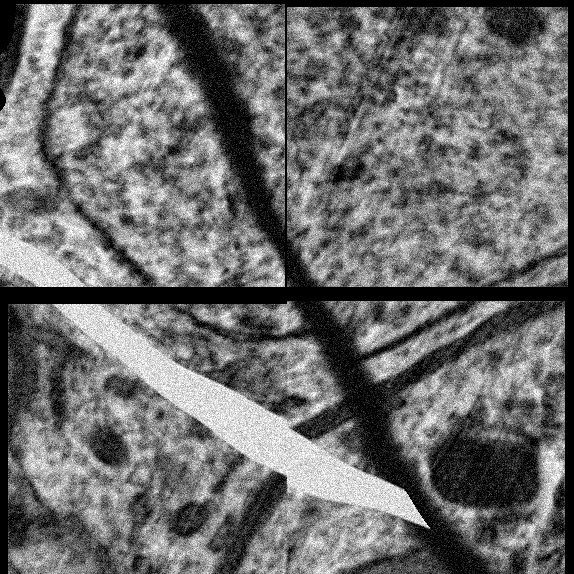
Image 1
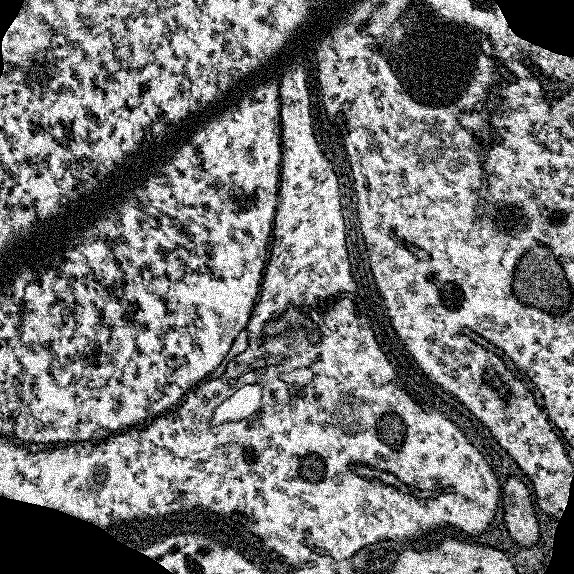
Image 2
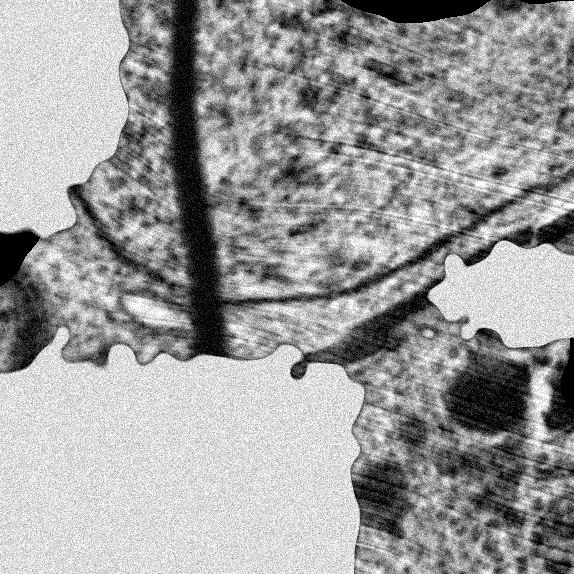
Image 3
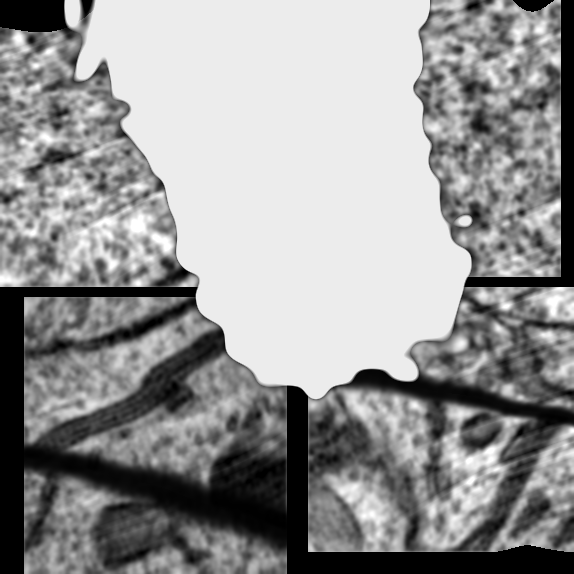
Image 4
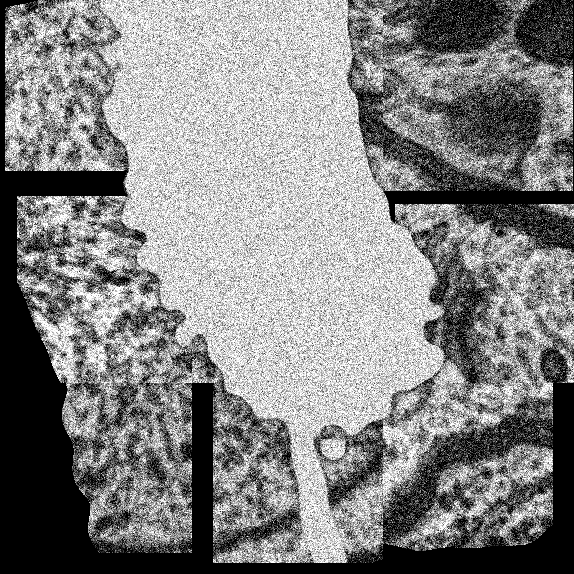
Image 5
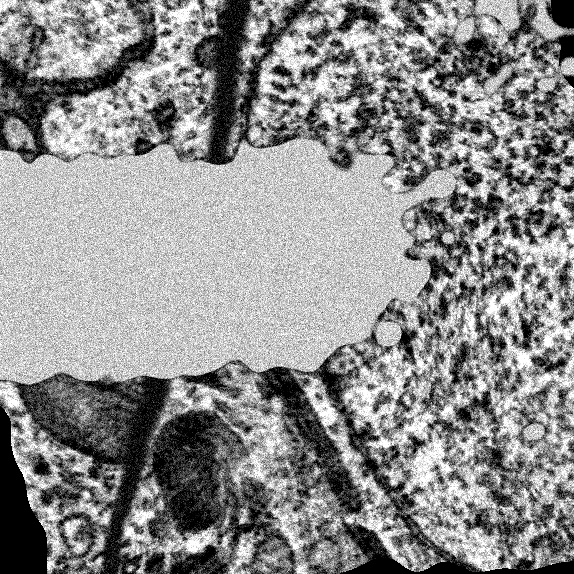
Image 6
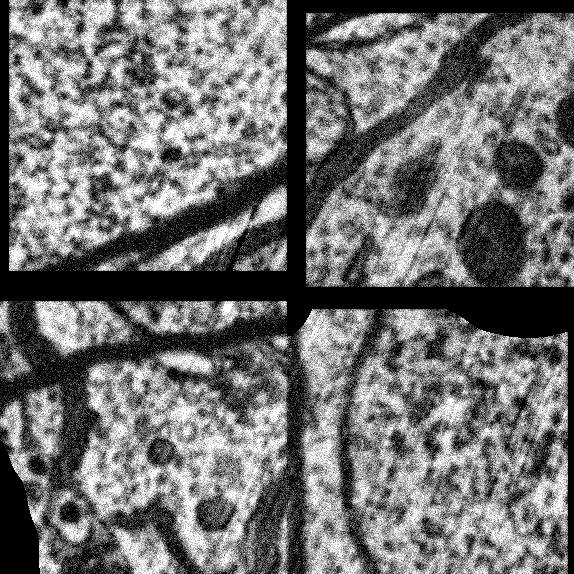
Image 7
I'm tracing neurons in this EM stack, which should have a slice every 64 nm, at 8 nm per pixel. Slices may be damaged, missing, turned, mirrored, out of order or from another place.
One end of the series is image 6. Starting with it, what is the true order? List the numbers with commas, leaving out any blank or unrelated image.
6, 1, 4, 2, 3, 7, 5

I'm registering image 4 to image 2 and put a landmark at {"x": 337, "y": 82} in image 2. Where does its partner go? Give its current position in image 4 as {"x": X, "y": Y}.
{"x": 212, "y": 383}

